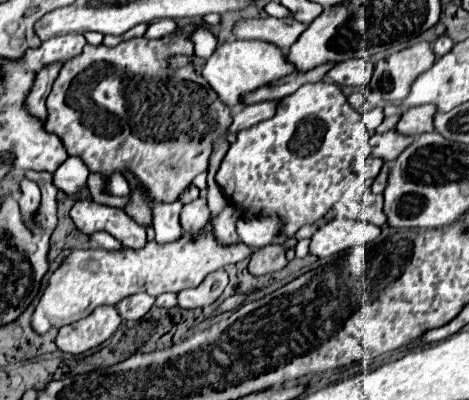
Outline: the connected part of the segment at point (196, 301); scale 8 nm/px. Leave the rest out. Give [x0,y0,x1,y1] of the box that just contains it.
[178,268,228,308]

